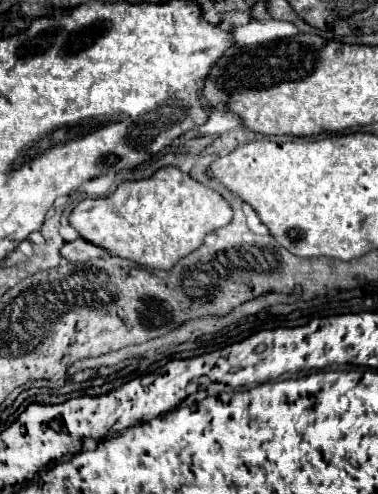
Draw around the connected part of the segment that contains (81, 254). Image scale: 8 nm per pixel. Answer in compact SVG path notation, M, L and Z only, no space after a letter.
M76 238L72 242L66 242L60 250L60 256L66 258L70 264L78 264L78 262L88 262L88 260L94 260L94 258L102 258L106 256L108 252L102 250L100 246L94 246L82 238Z

